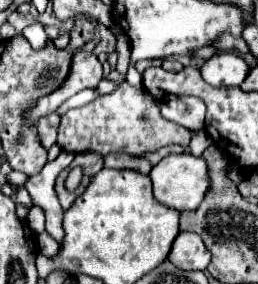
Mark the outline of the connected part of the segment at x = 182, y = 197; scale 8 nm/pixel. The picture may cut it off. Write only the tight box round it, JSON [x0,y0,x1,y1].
[150,152,210,212]

